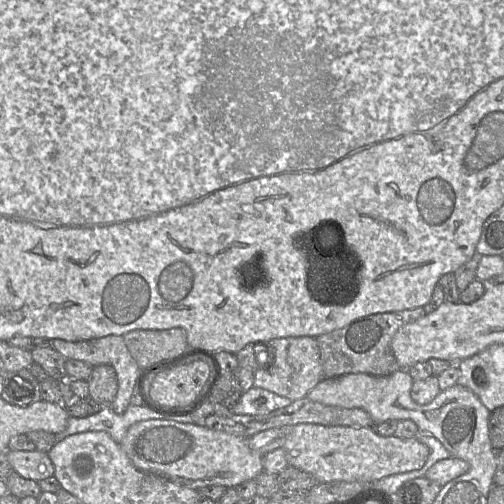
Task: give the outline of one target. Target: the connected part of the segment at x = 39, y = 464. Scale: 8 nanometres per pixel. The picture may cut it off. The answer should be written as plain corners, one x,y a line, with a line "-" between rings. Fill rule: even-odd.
8,450
7,457
12,470
23,478
39,482
54,476
54,466
48,453
38,450

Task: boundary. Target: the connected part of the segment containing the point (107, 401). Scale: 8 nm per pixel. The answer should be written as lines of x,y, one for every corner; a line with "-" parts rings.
108,364
93,366
87,379
89,397
99,405
111,405
118,391
115,369

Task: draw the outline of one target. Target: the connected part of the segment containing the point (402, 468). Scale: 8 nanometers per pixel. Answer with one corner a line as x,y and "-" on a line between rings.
297,424
288,427
283,448
288,465
312,475
319,483
332,481
368,483
389,475
422,468
430,450
416,437
381,436
373,427

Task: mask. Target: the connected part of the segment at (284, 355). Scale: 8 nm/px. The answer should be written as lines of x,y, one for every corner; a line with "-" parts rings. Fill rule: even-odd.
300,336
300,337
283,337
283,338
275,338
272,339
268,342
256,342
256,343
269,343
269,345
272,348
273,351
273,361
272,364
268,367
268,368
262,368
262,367
258,367
255,370
254,373
254,386
258,387
258,388
262,388
265,390
268,390
270,392
273,392
277,395
286,397
288,399
290,399
291,401
295,401
301,398
304,398
307,396
307,393
313,388
315,387
315,385
322,380
322,365
321,365
321,358
320,358
320,349
318,346
318,342
317,342
317,337
311,337
311,336

